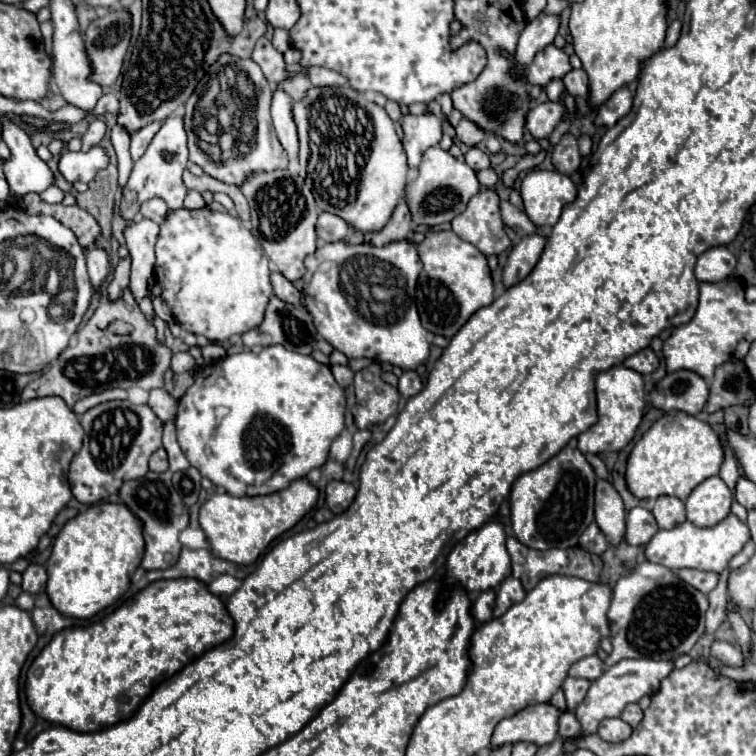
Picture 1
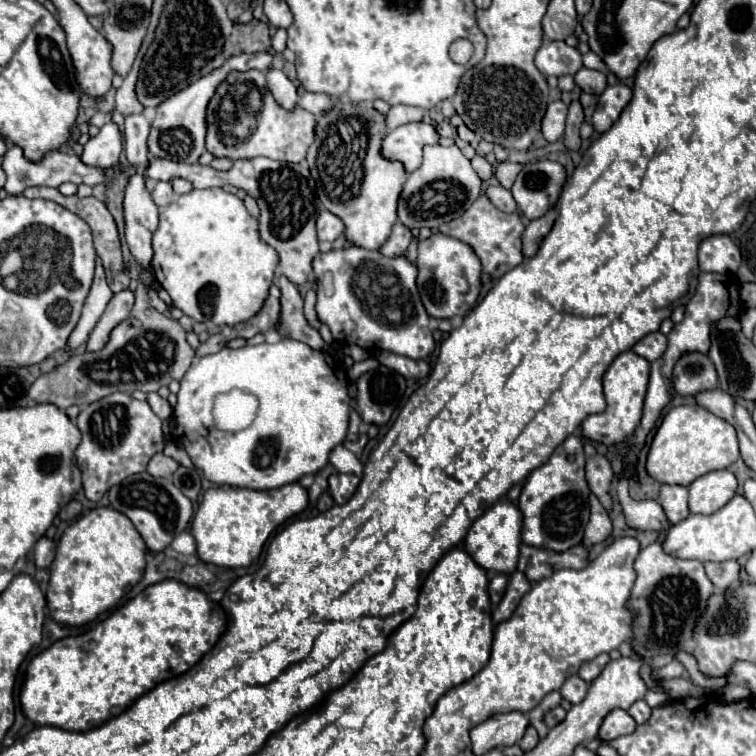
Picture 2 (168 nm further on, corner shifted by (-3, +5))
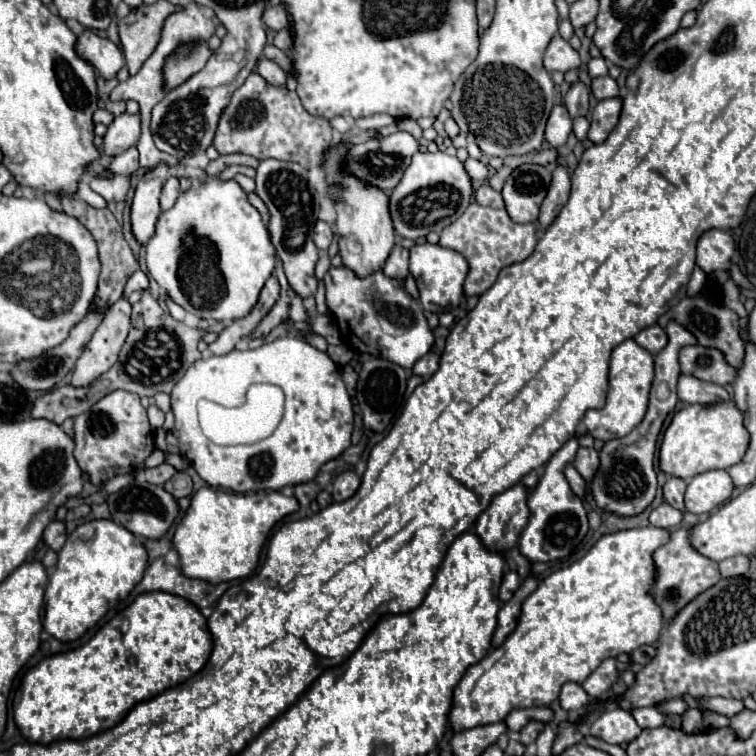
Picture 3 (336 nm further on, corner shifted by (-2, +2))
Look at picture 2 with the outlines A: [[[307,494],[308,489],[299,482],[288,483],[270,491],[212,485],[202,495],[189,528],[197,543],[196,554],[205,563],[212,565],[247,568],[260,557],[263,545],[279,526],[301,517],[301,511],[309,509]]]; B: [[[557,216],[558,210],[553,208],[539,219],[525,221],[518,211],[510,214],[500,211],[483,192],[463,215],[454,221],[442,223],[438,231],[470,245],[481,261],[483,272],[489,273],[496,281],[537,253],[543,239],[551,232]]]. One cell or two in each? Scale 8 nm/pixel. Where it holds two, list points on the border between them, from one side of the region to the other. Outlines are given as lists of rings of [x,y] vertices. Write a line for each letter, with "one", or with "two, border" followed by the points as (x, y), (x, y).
A: one
B: two, border (526, 221), (521, 234), (521, 254), (524, 259)

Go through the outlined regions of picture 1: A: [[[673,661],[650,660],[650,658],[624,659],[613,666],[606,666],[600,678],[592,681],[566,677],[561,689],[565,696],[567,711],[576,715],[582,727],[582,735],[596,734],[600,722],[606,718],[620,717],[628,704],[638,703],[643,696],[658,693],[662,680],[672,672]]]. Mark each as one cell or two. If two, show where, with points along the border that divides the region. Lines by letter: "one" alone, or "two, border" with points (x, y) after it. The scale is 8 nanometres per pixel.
A: two, border (591, 683), (583, 698), (574, 712)

